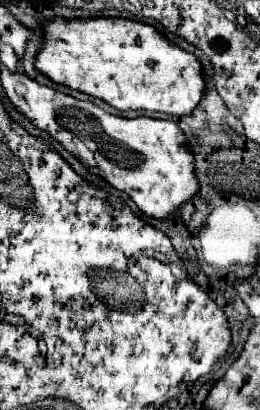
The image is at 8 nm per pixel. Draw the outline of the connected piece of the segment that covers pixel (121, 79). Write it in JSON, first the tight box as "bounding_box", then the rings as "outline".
{"bounding_box":[34,17,204,115],"outline":[[[54,17],[42,25],[44,45],[36,55],[34,67],[50,81],[78,89],[86,95],[98,97],[118,111],[152,111],[166,115],[190,115],[204,97],[204,79],[200,61],[168,43],[168,39],[152,25],[124,19],[124,17],[90,17],[90,19],[64,19]]]}

